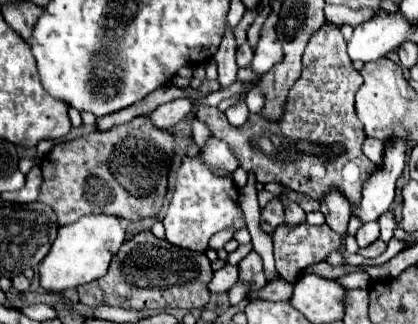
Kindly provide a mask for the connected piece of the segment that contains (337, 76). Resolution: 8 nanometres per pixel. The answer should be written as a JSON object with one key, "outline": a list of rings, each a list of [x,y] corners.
{"outline":[[[324,24],[310,38],[302,56],[302,66],[302,76],[290,88],[286,110],[280,122],[270,122],[260,114],[250,114],[244,126],[234,128],[228,124],[224,112],[212,106],[200,106],[196,118],[200,118],[200,122],[204,122],[210,128],[214,138],[228,142],[236,160],[240,160],[240,168],[252,172],[256,176],[256,182],[282,182],[286,188],[302,192],[314,200],[320,200],[328,190],[338,188],[348,196],[350,204],[356,206],[360,202],[360,188],[364,180],[374,172],[374,164],[362,152],[362,142],[366,136],[360,128],[360,120],[354,110],[354,96],[362,84],[362,74],[356,68],[352,68],[352,60],[346,52],[346,40],[342,32],[332,24]]]}

